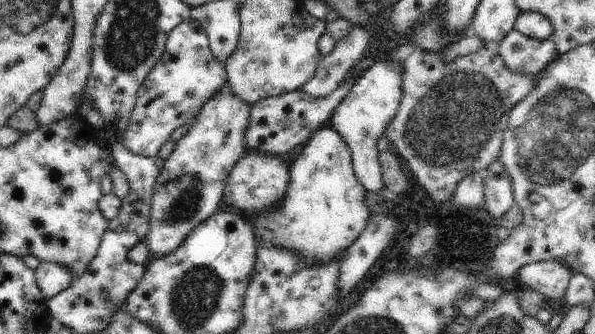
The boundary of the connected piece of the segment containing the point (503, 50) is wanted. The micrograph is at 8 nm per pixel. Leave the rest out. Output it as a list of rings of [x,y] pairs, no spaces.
[[[514,28],[499,42],[497,52],[513,73],[533,77],[538,77],[545,66],[558,55],[551,38],[530,38]]]

